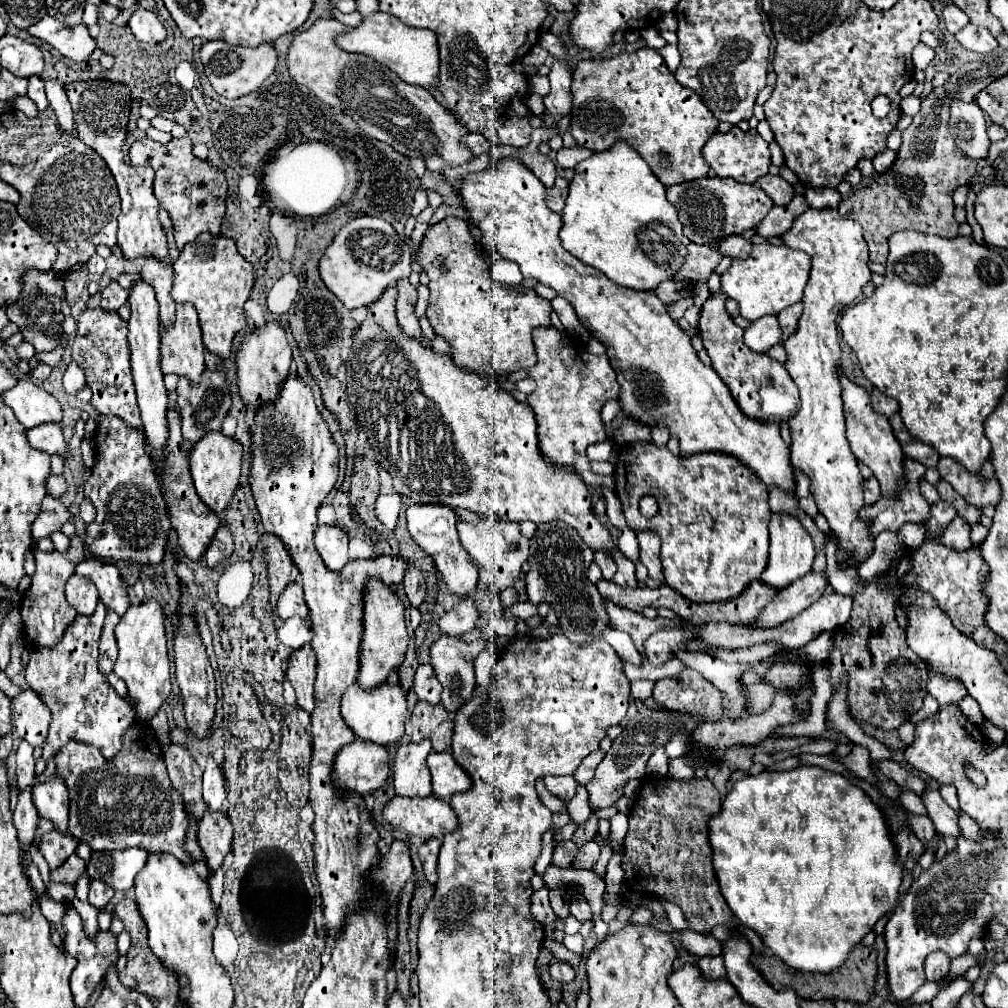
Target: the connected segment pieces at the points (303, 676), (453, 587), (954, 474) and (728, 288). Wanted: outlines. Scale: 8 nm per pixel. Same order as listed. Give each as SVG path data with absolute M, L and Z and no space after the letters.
M304 644L290 656L290 668L286 672L288 682L296 690L296 704L312 712L314 710L314 678L316 678L316 656L310 644Z
M414 504L406 510L406 518L408 518L410 536L416 540L416 544L422 550L426 550L434 558L442 582L446 584L446 590L456 596L468 596L470 592L474 592L478 584L478 568L468 560L468 554L460 546L458 532L456 532L458 516L454 514L454 510L438 504L422 504L422 506Z
M940 458L938 472L942 480L950 482L958 494L964 496L968 504L978 508L996 506L1000 502L1000 484L994 478L982 478L978 474L970 474L952 458Z
M768 242L754 244L750 258L734 260L730 268L722 274L722 292L738 302L740 316L754 322L768 314L778 314L784 308L802 300L804 286L810 274L810 258L800 250L790 250L786 246L772 246Z

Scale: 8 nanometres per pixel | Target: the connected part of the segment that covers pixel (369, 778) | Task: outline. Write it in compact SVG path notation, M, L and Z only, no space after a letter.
M360 740L340 748L332 766L334 786L346 796L376 792L386 784L388 774L388 750Z

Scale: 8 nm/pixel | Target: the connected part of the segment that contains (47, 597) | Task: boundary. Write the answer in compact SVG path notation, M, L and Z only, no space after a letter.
M74 536L70 540L70 548L66 552L58 552L58 550L42 552L42 550L34 548L34 558L36 558L36 572L32 576L30 588L22 596L22 608L20 608L22 636L30 648L34 648L34 644L42 646L42 648L50 648L62 638L62 632L76 618L76 612L70 608L70 604L64 598L64 584L74 574L76 564L84 558L84 546L82 546L80 538Z

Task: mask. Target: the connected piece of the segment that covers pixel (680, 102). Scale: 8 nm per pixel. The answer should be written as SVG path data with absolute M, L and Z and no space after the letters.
M640 48L602 62L578 62L572 80L570 118L570 132L580 146L602 152L618 140L626 140L664 186L708 176L710 166L702 158L702 146L716 134L718 120L696 92L676 82L656 50Z

